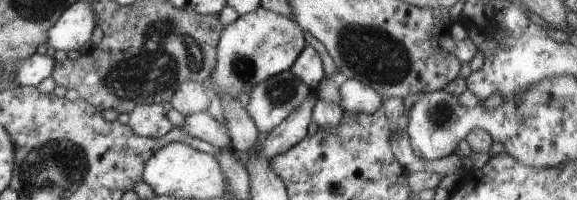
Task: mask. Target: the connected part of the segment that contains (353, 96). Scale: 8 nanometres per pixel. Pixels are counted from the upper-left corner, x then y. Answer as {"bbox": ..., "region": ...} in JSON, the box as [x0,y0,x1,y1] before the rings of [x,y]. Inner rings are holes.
{"bbox":[339,79,383,114],"region":[[[347,79],[339,85],[341,102],[339,106],[348,112],[355,114],[377,112],[382,108],[383,97],[370,86],[365,86],[357,79]]]}

